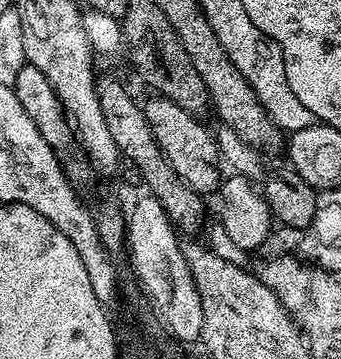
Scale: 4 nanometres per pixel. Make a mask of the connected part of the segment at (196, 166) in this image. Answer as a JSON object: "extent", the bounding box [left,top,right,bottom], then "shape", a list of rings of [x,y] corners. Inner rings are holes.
{"extent":[144,95,224,194],"shape":[[[151,95],[150,101],[145,101],[144,111],[146,121],[172,170],[180,174],[180,178],[192,190],[199,194],[217,193],[220,187],[220,181],[223,179],[224,172],[218,169],[218,160],[220,164],[220,153],[218,151],[218,142],[213,131],[202,125],[203,121],[199,117],[188,114],[188,110],[180,110],[174,100],[169,100],[163,96]]]}

